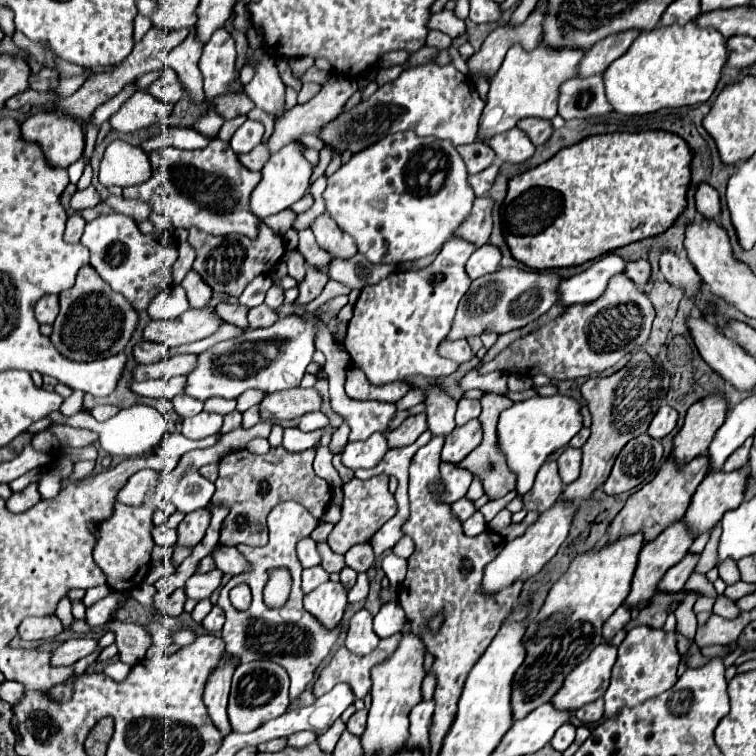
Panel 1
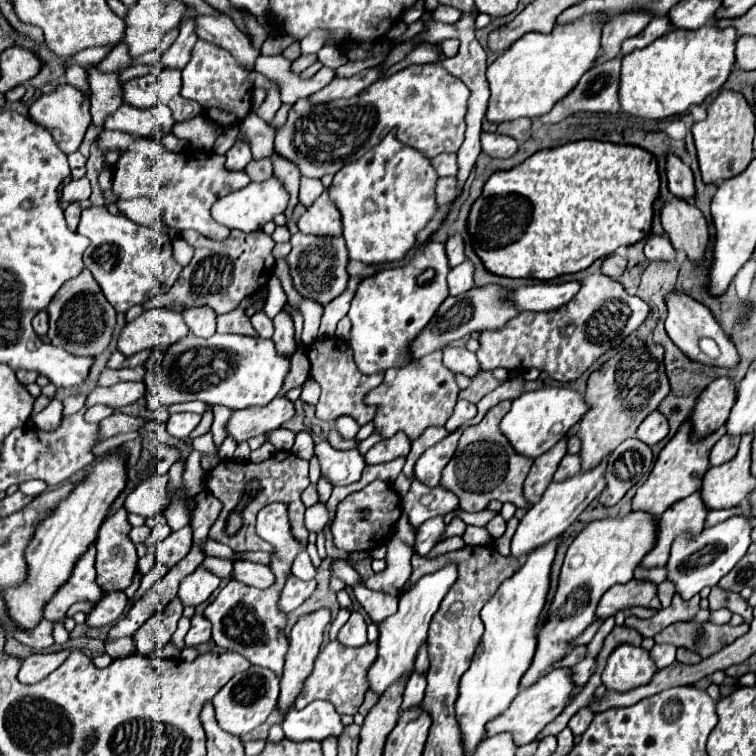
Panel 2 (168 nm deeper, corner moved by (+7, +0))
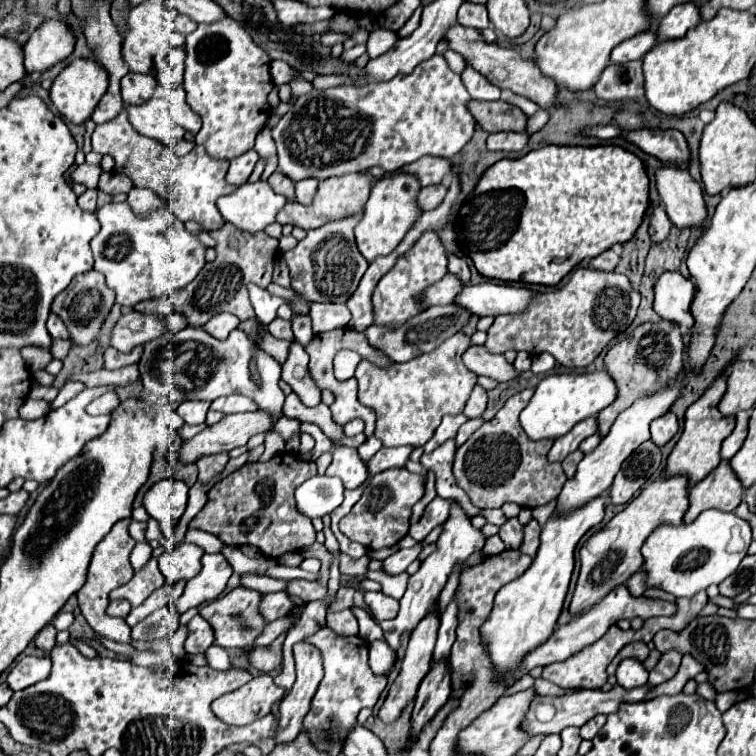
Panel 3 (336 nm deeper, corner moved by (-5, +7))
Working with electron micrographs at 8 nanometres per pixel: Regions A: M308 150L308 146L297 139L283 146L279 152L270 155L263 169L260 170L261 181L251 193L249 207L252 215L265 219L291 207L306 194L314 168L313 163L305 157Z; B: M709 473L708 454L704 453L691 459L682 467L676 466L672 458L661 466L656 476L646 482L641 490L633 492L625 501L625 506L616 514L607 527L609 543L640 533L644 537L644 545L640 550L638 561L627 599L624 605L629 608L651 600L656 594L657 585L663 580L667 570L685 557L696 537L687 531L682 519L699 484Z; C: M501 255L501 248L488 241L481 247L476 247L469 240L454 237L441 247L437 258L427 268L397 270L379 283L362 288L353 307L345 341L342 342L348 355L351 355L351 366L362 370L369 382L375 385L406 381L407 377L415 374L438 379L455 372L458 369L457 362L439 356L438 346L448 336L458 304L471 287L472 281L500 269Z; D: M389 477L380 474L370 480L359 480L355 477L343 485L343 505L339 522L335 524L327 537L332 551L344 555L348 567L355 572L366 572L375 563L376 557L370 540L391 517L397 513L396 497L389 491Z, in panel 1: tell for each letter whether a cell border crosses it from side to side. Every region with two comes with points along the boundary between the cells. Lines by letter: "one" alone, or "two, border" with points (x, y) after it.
A: one
B: two, border (681, 521), (676, 521), (665, 527), (653, 539), (644, 544)
C: two, border (476, 247), (466, 260), (464, 266), (466, 273), (472, 280)
D: two, border (369, 542), (355, 543), (344, 555)

